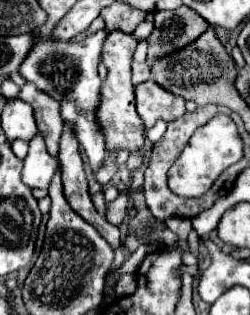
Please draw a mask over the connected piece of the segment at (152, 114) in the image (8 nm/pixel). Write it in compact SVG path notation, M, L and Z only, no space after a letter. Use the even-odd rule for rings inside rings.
M146 81L136 87L136 111L146 123L146 129L156 121L172 121L186 113L186 101L160 87L156 81Z

